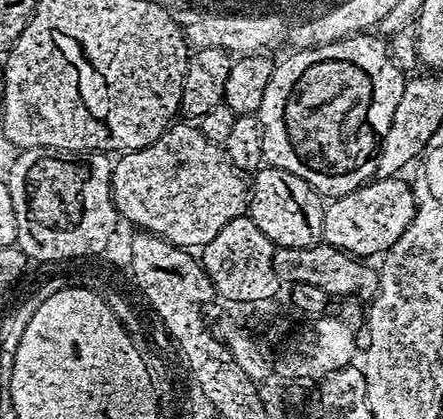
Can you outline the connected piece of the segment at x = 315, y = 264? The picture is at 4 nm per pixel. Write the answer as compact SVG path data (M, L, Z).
M319 242L313 247L277 247L273 252L275 277L285 285L302 283L323 289L330 297L337 295L358 295L364 301L372 300L377 293L378 272L368 267L368 262L341 251L327 242Z

